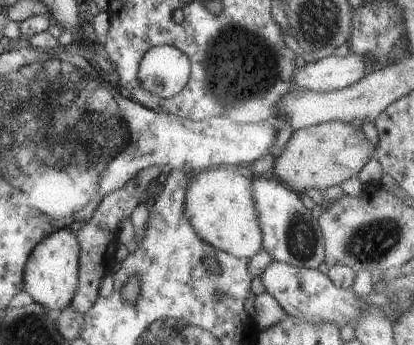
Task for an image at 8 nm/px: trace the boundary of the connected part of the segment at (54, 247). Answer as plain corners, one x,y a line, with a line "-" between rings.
67,226
49,233
31,248
23,267
23,290
43,308
61,311
71,301
77,285
78,243

